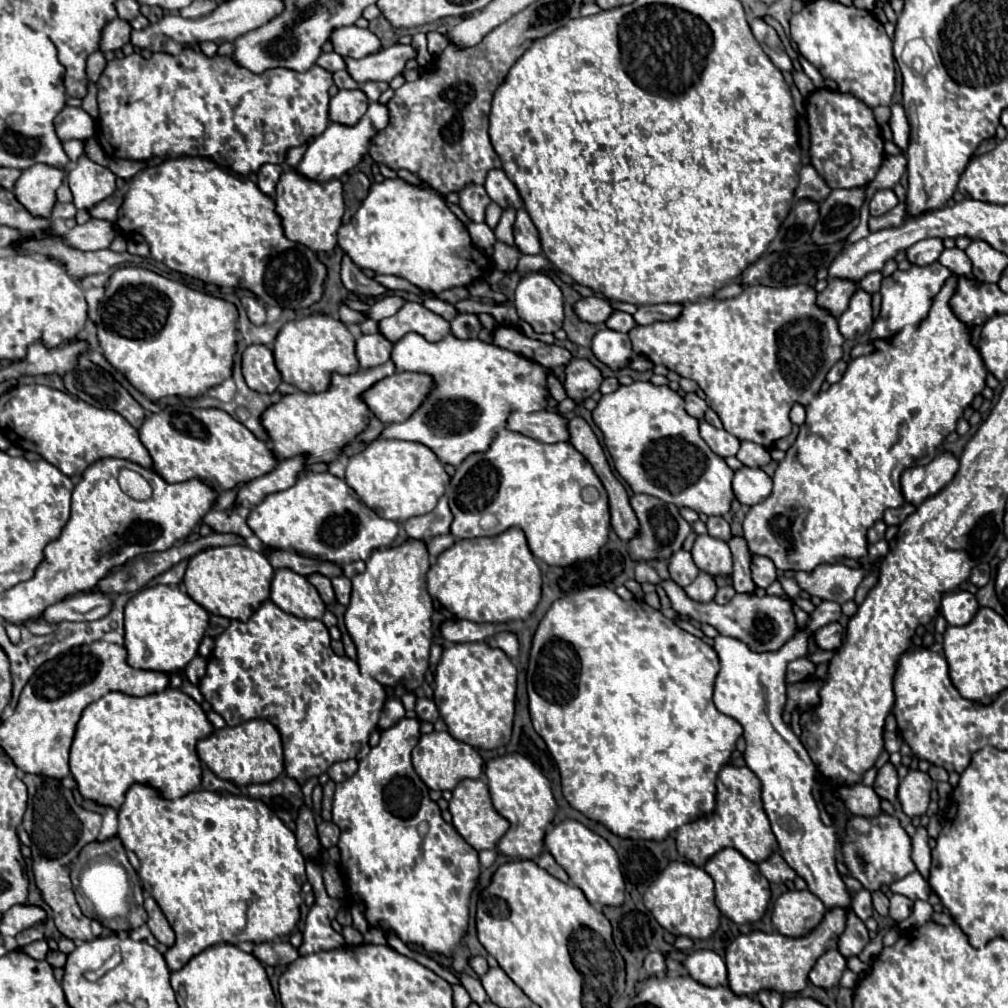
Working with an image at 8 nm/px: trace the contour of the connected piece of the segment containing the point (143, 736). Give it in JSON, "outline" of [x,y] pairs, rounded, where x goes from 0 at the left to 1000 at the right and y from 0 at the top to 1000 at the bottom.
{"outline":[[[163,684],[161,688],[151,688],[151,689],[145,689],[145,691],[129,691],[129,689],[123,689],[123,688],[107,688],[103,689],[101,693],[89,697],[83,705],[81,705],[81,711],[75,719],[75,729],[73,729],[73,735],[71,735],[71,741],[69,741],[69,767],[77,779],[77,785],[83,793],[87,795],[93,795],[97,799],[105,799],[105,801],[111,801],[111,803],[119,803],[121,795],[123,795],[123,787],[133,779],[133,777],[141,777],[141,779],[147,779],[151,783],[155,783],[163,793],[177,793],[177,791],[183,791],[185,787],[190,787],[196,779],[198,779],[198,753],[194,749],[194,737],[202,731],[206,731],[208,727],[212,725],[212,721],[208,719],[208,715],[204,715],[204,709],[200,705],[200,701],[190,693],[187,691],[185,688],[181,688],[179,684]]]}

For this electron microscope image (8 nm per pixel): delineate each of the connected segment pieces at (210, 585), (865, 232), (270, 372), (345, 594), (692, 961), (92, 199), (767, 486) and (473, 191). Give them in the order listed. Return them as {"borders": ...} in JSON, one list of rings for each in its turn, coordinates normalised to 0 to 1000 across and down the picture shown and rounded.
{"borders":[[[[242,541],[210,543],[188,553],[183,570],[183,584],[206,608],[224,614],[246,616],[250,608],[268,592],[270,570],[272,564],[264,557],[262,549],[254,549]]],[[[857,203],[855,205],[855,209],[853,209],[853,220],[851,225],[841,234],[839,240],[840,243],[848,241],[853,237],[861,234],[863,232],[861,226],[861,215],[863,215],[863,211],[861,211],[861,203]]],[[[248,342],[240,350],[240,370],[246,384],[256,390],[272,390],[280,378],[264,342]]],[[[329,572],[329,582],[331,582],[331,588],[333,588],[333,596],[343,602],[345,596],[347,596],[347,574]]],[[[702,941],[688,943],[677,953],[677,957],[688,973],[692,973],[700,979],[710,979],[710,977],[722,975],[720,955],[708,943],[702,943]]],[[[81,154],[67,172],[67,182],[73,193],[75,207],[91,207],[115,189],[115,174],[85,154]]],[[[736,463],[728,469],[726,485],[728,485],[728,491],[734,499],[746,503],[764,491],[766,475],[756,465]]],[[[472,182],[462,184],[462,188],[458,188],[458,191],[454,195],[456,207],[462,211],[462,215],[466,219],[472,219],[472,221],[480,219],[480,209],[486,203],[486,199],[488,197],[484,195],[482,188],[478,184],[472,184]]]]}

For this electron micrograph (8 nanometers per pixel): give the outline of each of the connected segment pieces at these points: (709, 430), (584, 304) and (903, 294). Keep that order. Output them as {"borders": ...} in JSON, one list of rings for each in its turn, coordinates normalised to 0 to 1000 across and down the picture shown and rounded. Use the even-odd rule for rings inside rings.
{"borders":[[[[698,416],[694,418],[694,434],[702,439],[702,443],[714,451],[714,453],[722,453],[722,451],[730,451],[732,443],[734,443],[734,438],[724,432],[722,428],[718,426],[708,426],[704,420],[700,420]]],[[[579,295],[579,297],[573,297],[569,301],[569,311],[581,318],[581,320],[599,320],[605,311],[607,311],[607,305],[603,303],[603,299],[595,297],[595,295]]],[[[931,259],[917,263],[917,265],[905,263],[901,269],[887,269],[883,275],[877,275],[875,285],[873,285],[873,293],[875,293],[873,313],[865,322],[863,336],[845,346],[845,356],[853,354],[853,352],[863,352],[869,346],[871,338],[883,340],[885,334],[897,326],[911,326],[911,322],[921,314],[923,303],[925,303],[927,295],[931,293],[931,289],[937,285],[940,275],[946,275],[946,271],[942,267],[938,267],[937,263],[933,263]]]]}

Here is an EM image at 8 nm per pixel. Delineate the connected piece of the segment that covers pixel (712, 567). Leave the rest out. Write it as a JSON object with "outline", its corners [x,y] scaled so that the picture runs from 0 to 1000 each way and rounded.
{"outline":[[[692,531],[687,543],[687,553],[690,563],[706,572],[726,570],[726,549],[720,537],[712,537],[704,531]]]}

